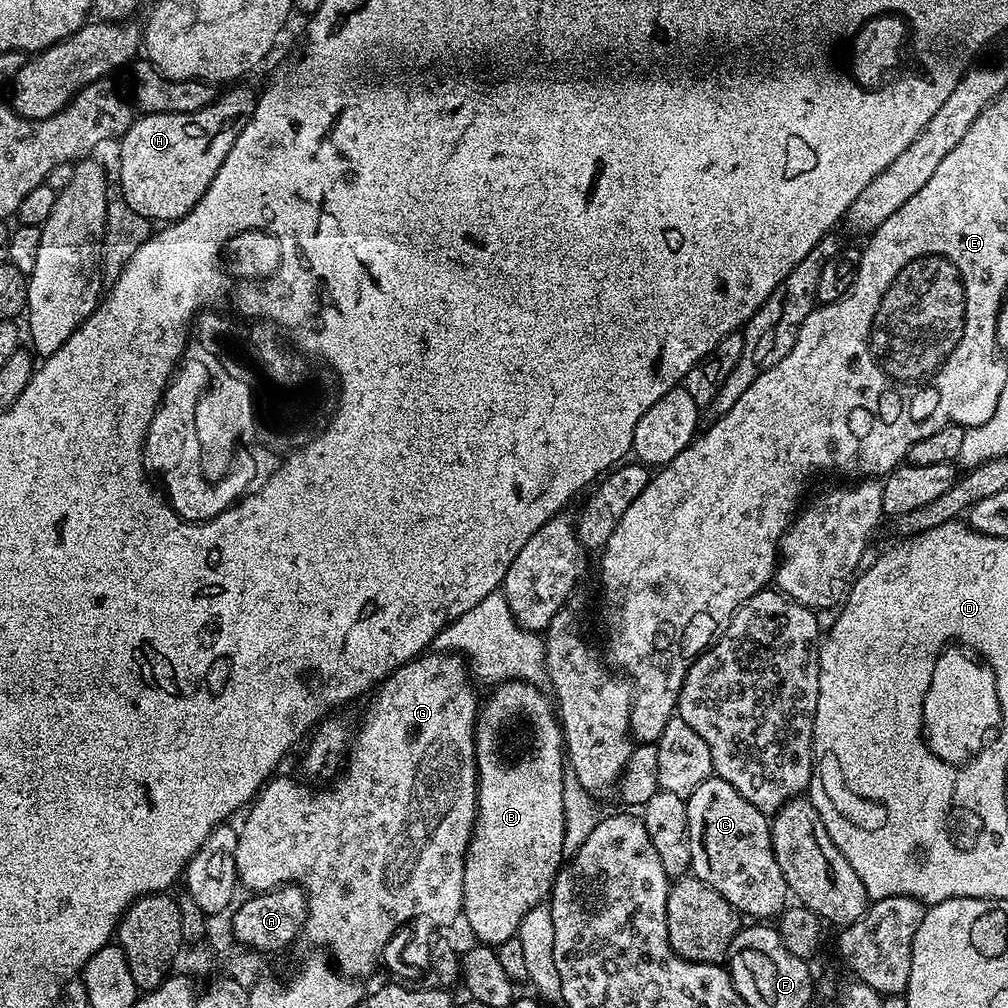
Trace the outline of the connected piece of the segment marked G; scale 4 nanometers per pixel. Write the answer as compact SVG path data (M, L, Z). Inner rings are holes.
M436 652L421 654L415 660L409 660L375 689L371 697L373 700L364 712L364 721L357 732L355 729L346 763L339 775L329 783L333 783L329 788L307 788L288 776L277 775L260 789L247 809L249 812L244 825L239 825L236 851L236 875L239 883L243 887L245 884L249 888L247 891L252 894L270 892L274 888L285 886L302 888L306 897L303 939L328 948L327 955L346 977L363 978L362 976L370 975L375 970L376 963L381 963L384 948L397 930L404 925L411 925L420 916L432 919L436 926L452 924L456 919L461 919L464 911L464 859L468 853L468 844L472 840L472 828L476 825L475 734L476 719L482 703L481 697L476 697L476 688L468 678L470 679L469 665L464 656L459 654Z

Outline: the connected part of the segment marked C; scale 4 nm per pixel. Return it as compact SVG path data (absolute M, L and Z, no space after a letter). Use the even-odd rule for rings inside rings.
M709 778L700 783L688 801L688 841L690 842L691 875L697 876L706 886L718 890L726 902L730 902L737 912L760 922L768 922L779 917L790 904L790 893L786 886L786 878L782 878L782 869L778 866L778 858L774 858L772 849L772 829L770 820L763 812L759 812L730 782L719 778Z

